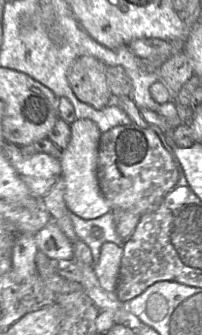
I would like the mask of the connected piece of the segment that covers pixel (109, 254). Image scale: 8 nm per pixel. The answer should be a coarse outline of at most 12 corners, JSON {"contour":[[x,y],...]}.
{"contour":[[106,242],[94,271],[101,287],[116,291],[123,246]]}

